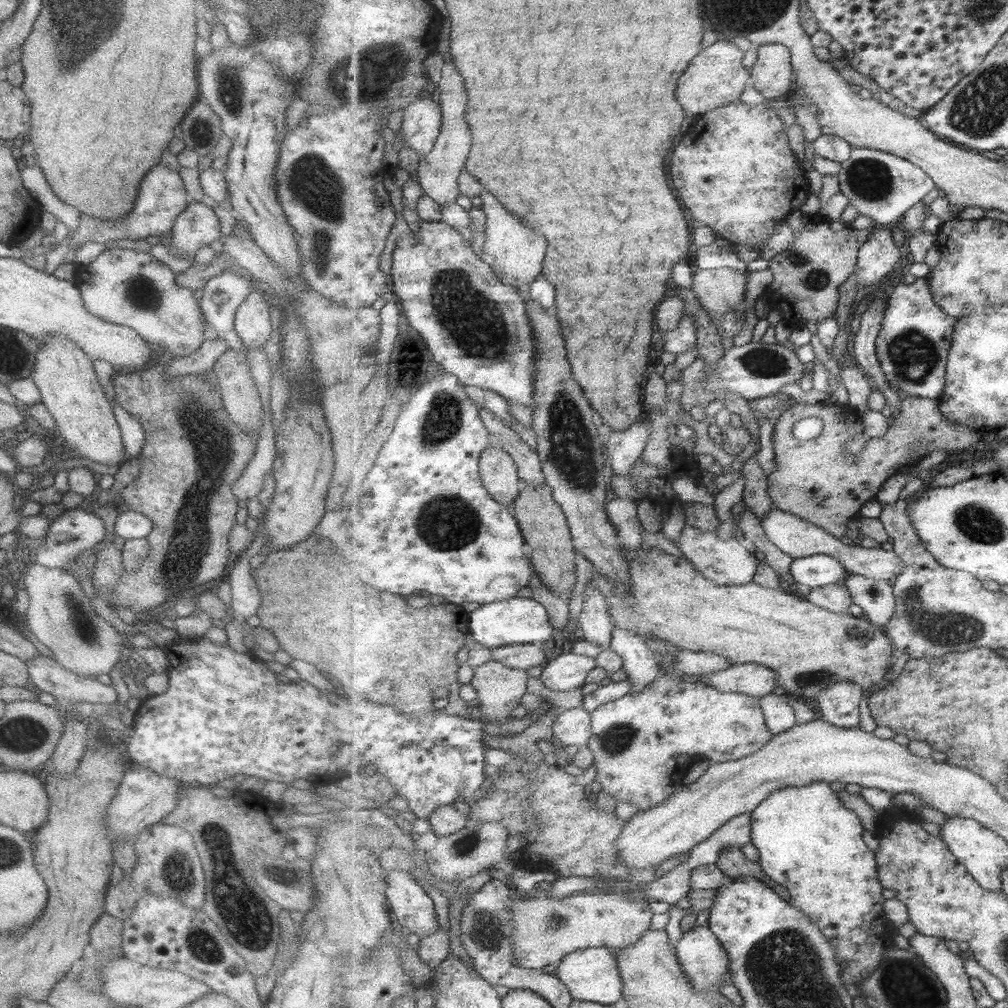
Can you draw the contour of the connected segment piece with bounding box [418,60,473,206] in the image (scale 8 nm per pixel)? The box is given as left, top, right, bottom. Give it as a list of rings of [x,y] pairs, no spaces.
[[[447,60],[442,66],[442,78],[436,85],[439,88],[439,103],[443,113],[443,126],[441,134],[433,151],[423,160],[420,160],[418,168],[419,185],[425,194],[433,198],[439,205],[446,206],[457,202],[461,196],[459,192],[459,176],[465,172],[470,156],[473,134],[469,130],[469,124],[465,122],[465,110],[467,110],[467,88],[465,80],[459,74],[453,60]]]

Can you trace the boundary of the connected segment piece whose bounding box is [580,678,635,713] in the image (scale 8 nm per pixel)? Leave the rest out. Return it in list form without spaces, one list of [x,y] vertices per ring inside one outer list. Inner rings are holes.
[[[625,678],[623,681],[610,682],[603,687],[599,687],[595,682],[593,684],[586,684],[585,682],[580,690],[583,695],[583,708],[590,713],[635,691],[629,678]]]

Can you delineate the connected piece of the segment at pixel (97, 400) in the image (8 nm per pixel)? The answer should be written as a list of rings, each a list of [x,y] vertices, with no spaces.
[[[51,334],[38,342],[31,381],[35,383],[43,403],[56,423],[58,442],[67,442],[76,448],[81,459],[93,460],[105,466],[120,466],[125,462],[120,429],[114,420],[112,405],[93,370],[93,361],[69,338]]]

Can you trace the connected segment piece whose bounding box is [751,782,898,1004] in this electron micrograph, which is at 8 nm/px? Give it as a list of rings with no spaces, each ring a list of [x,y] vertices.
[[[817,782],[809,784],[809,786],[787,786],[787,788],[781,788],[781,790],[775,790],[771,792],[769,796],[761,802],[759,806],[751,813],[753,815],[753,833],[752,843],[759,849],[761,858],[759,863],[761,864],[763,870],[770,876],[770,879],[782,887],[785,887],[791,896],[792,904],[802,910],[811,918],[811,922],[815,922],[817,926],[820,926],[821,932],[829,939],[829,942],[836,948],[838,962],[842,965],[843,970],[843,982],[847,986],[853,986],[855,990],[852,994],[855,998],[856,1004],[864,1004],[859,998],[859,984],[875,971],[875,968],[881,964],[883,960],[883,954],[887,952],[887,948],[895,948],[895,934],[898,934],[897,930],[891,920],[885,916],[885,910],[883,910],[883,904],[885,904],[885,898],[883,898],[883,890],[885,887],[883,883],[879,881],[879,867],[877,867],[877,855],[876,851],[871,850],[865,840],[863,840],[863,832],[866,828],[863,826],[863,822],[859,818],[859,815],[853,810],[849,810],[845,806],[844,802],[840,799],[838,792],[833,790],[829,783]]]

